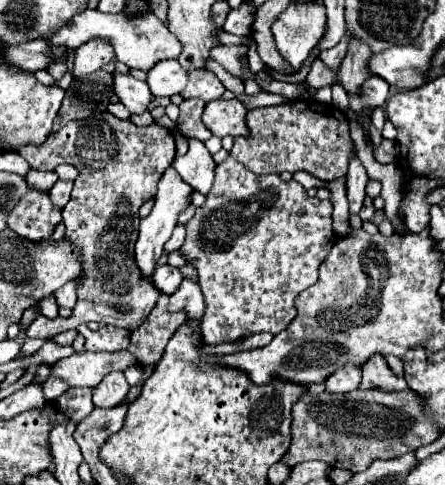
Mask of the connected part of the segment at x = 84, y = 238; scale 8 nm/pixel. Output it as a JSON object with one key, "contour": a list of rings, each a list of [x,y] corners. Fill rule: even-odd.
{"contour":[[[105,111],[105,113],[97,115],[97,117],[79,119],[79,121],[69,121],[69,123],[63,125],[59,131],[51,133],[49,139],[45,139],[45,143],[41,143],[41,145],[25,143],[25,147],[19,147],[17,153],[19,153],[33,169],[37,169],[37,171],[53,171],[53,169],[55,169],[57,165],[61,165],[61,163],[71,163],[71,165],[75,165],[75,167],[79,169],[79,175],[77,175],[77,179],[75,179],[75,185],[73,185],[73,191],[71,191],[71,199],[69,199],[69,203],[67,203],[65,209],[63,209],[63,221],[65,221],[65,237],[69,237],[69,239],[73,241],[73,245],[81,249],[81,257],[83,257],[83,273],[81,273],[81,275],[83,275],[83,281],[85,281],[85,283],[83,283],[83,287],[79,289],[79,301],[77,301],[77,305],[73,307],[71,317],[61,317],[58,315],[54,319],[48,319],[44,315],[39,315],[39,317],[29,325],[27,335],[33,337],[33,339],[47,339],[47,337],[55,337],[55,335],[61,333],[61,331],[77,329],[77,325],[89,323],[89,321],[97,321],[97,323],[115,325],[115,327],[121,327],[121,329],[127,329],[127,331],[135,331],[135,329],[147,319],[149,311],[155,307],[157,297],[161,295],[161,293],[153,287],[151,277],[141,277],[141,269],[137,267],[137,261],[133,259],[133,247],[135,247],[137,231],[139,231],[139,207],[141,207],[147,199],[153,199],[153,195],[155,195],[155,191],[157,191],[157,183],[159,183],[163,171],[173,163],[173,157],[175,157],[175,139],[173,139],[173,133],[171,133],[167,127],[161,127],[161,125],[157,125],[157,123],[151,123],[151,125],[147,125],[147,127],[137,127],[135,123],[131,123],[131,121],[121,121],[121,119],[117,119],[115,115],[111,115],[111,113]],[[117,303],[129,303],[129,311],[117,311]]]}

